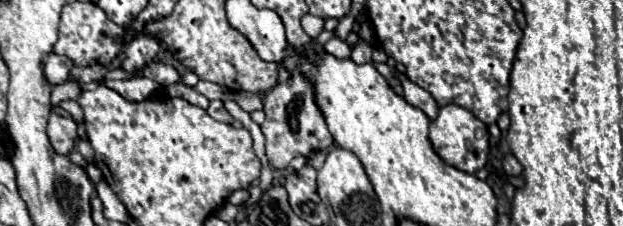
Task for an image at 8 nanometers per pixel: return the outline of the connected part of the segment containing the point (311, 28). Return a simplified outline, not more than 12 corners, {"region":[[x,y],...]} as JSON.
{"region":[[303,16],[305,34],[315,38],[323,30],[323,20],[317,16]]}

